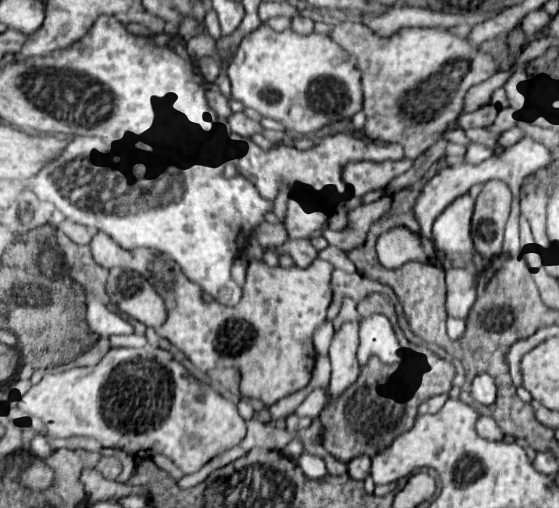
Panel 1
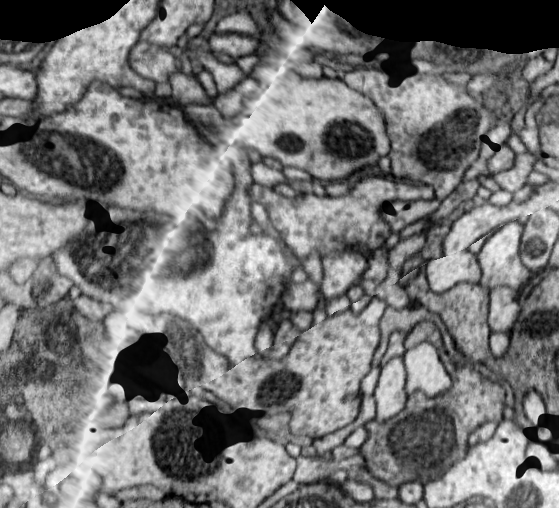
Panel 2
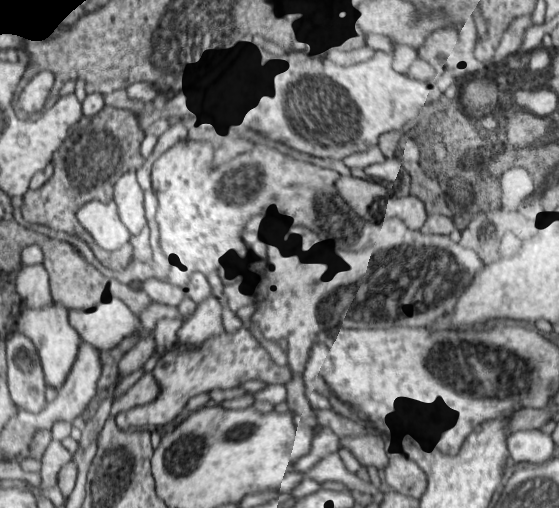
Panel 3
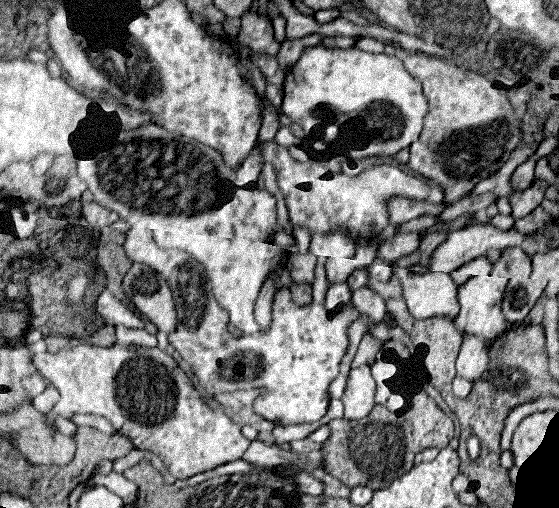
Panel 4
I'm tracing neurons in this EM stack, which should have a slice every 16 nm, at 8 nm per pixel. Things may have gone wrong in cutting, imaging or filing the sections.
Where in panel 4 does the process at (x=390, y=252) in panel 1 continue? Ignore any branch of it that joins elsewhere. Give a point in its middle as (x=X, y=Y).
(x=427, y=295)

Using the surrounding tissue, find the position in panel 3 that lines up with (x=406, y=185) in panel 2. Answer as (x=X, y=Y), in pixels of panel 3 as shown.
(x=138, y=424)

